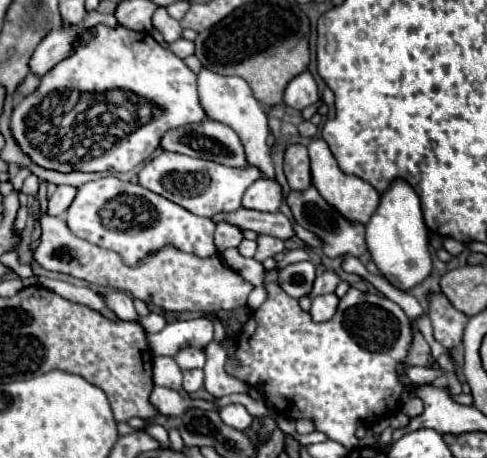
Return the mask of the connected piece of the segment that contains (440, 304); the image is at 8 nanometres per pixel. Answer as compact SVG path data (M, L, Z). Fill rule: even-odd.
M439 291L439 293L429 293L429 319L433 325L433 337L445 347L445 349L455 349L461 339L463 339L463 329L469 321L465 313L455 309L451 301Z

